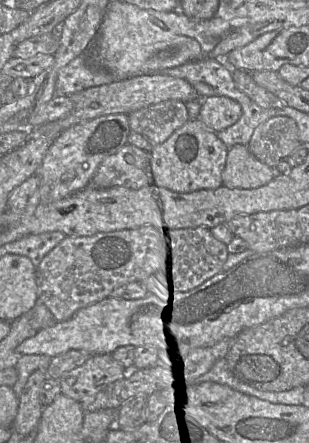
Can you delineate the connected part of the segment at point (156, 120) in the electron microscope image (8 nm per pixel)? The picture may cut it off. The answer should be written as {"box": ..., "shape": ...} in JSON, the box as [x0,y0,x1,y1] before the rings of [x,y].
{"box":[128,100,190,152],"shape":[[[167,100],[129,114],[128,143],[150,152],[190,119],[186,103]]]}

